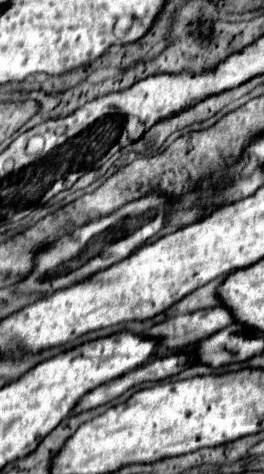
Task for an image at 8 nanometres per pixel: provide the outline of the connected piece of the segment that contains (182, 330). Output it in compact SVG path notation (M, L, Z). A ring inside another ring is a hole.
M214 306L206 310L196 310L186 316L166 318L164 322L156 324L148 336L158 338L160 344L168 348L184 348L188 344L200 342L210 334L234 324L234 316L226 306Z

